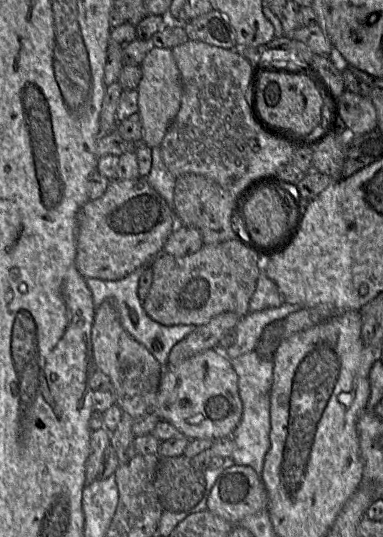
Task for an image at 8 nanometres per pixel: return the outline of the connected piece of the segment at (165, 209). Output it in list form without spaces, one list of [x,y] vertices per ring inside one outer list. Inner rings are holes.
[[[146,177],[112,179],[100,198],[88,200],[78,212],[76,268],[84,278],[122,279],[139,267],[149,266],[153,258],[163,251],[167,239],[177,226],[173,208],[150,186]]]

